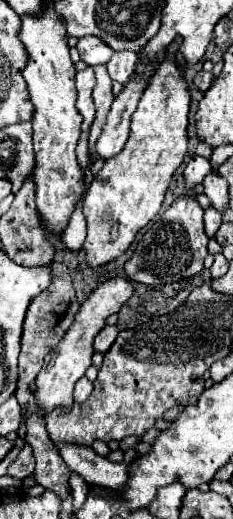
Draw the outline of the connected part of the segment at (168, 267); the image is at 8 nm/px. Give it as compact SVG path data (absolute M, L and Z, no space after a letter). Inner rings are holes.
M177 196L165 214L143 230L131 258L125 262L125 274L131 280L149 286L191 278L203 270L207 242L209 236L203 226L203 208L193 196Z

